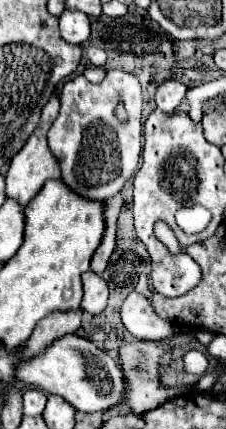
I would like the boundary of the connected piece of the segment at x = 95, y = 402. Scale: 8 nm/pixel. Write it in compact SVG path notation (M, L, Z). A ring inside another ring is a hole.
M67 334L53 342L45 354L17 366L17 380L65 398L79 412L107 412L125 400L125 376L103 350L85 338Z

